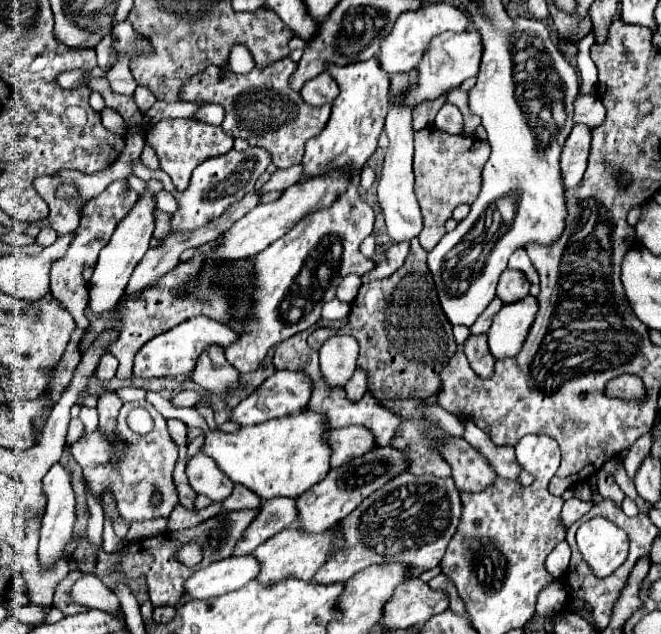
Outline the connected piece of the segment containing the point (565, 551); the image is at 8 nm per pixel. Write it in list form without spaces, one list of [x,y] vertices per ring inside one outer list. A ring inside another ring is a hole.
[[[561,541],[545,559],[545,569],[555,577],[559,579],[561,575],[565,575],[567,571],[567,565],[569,565],[569,545],[565,541]]]

